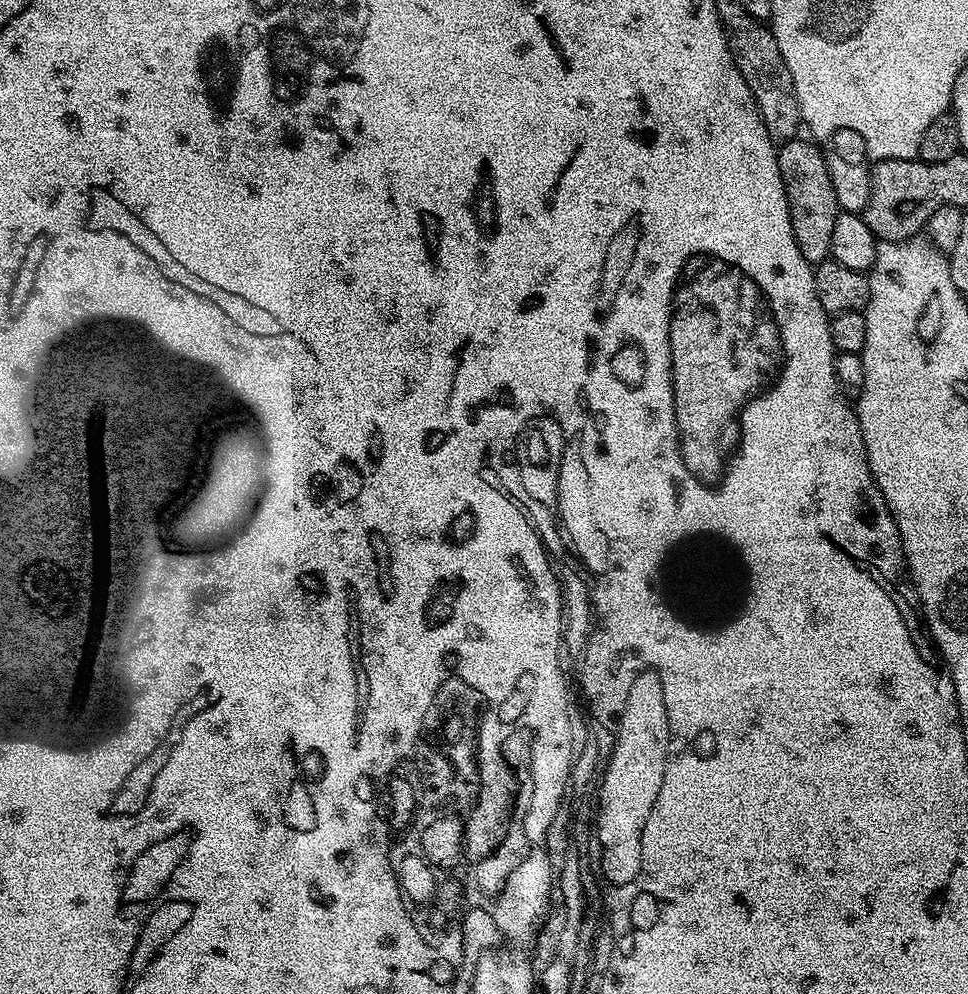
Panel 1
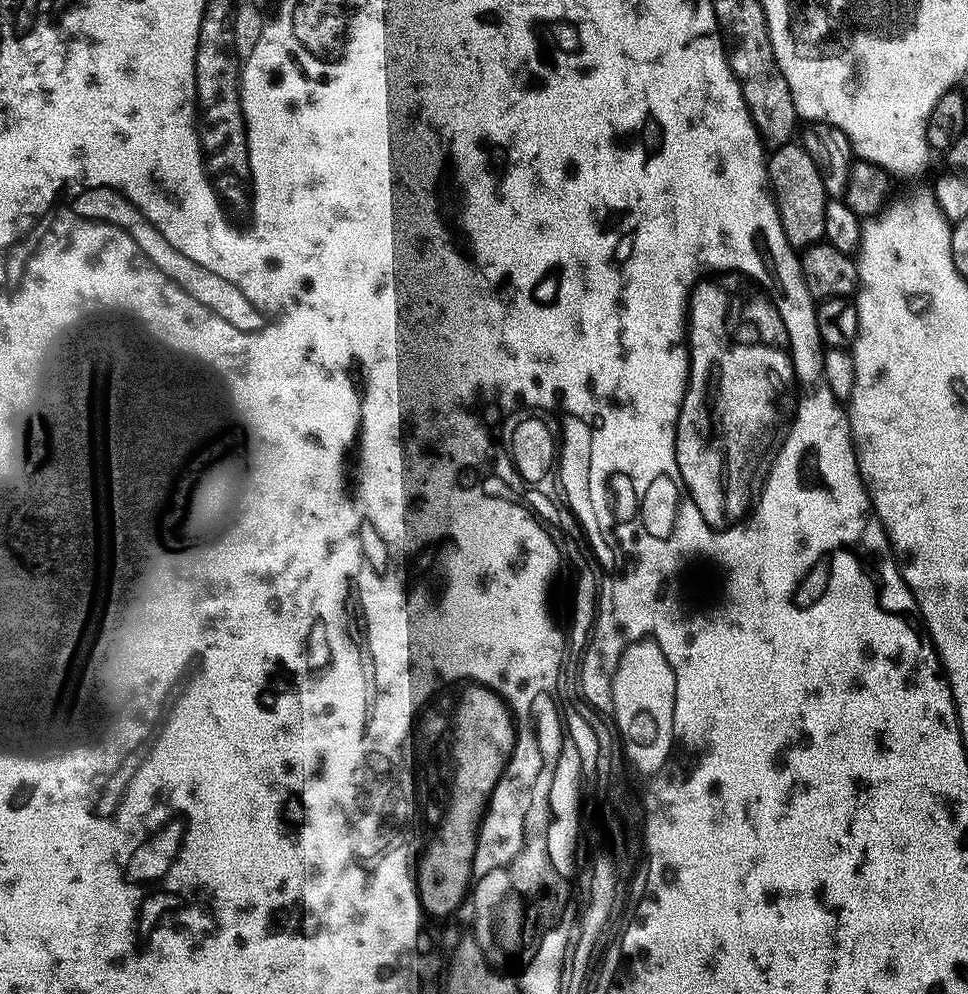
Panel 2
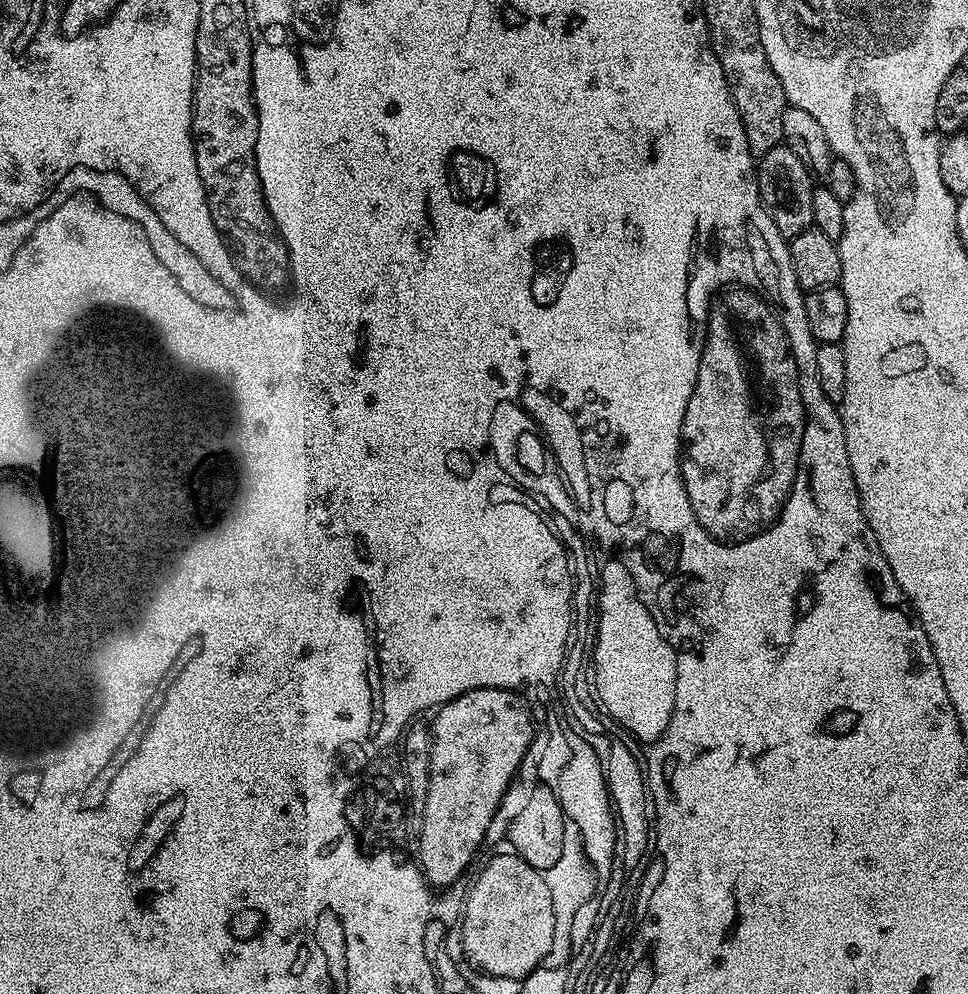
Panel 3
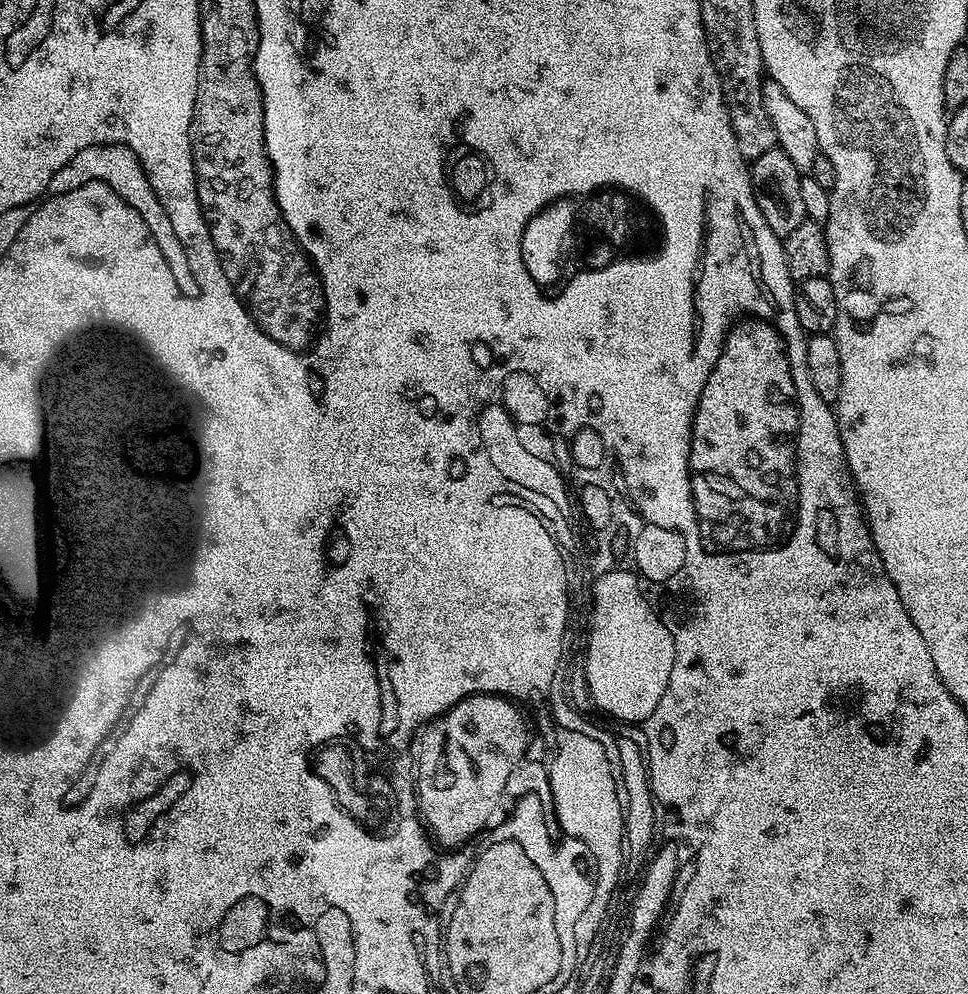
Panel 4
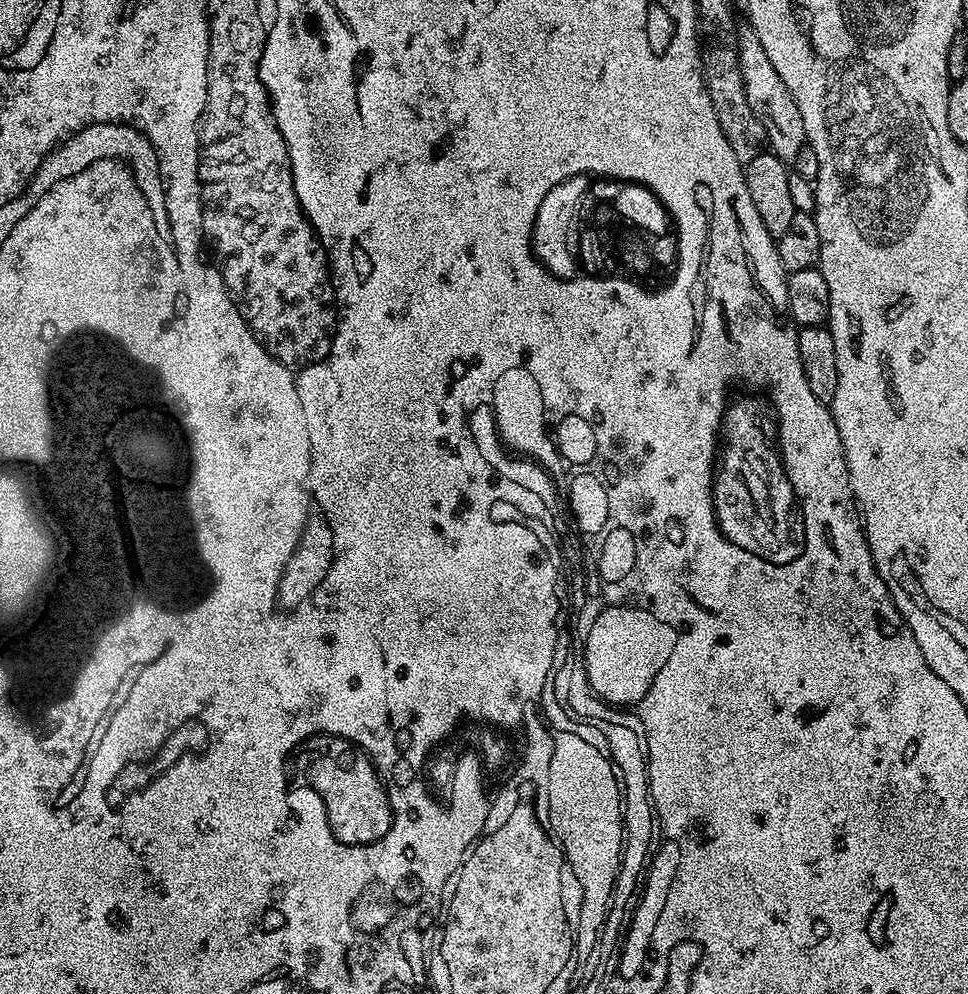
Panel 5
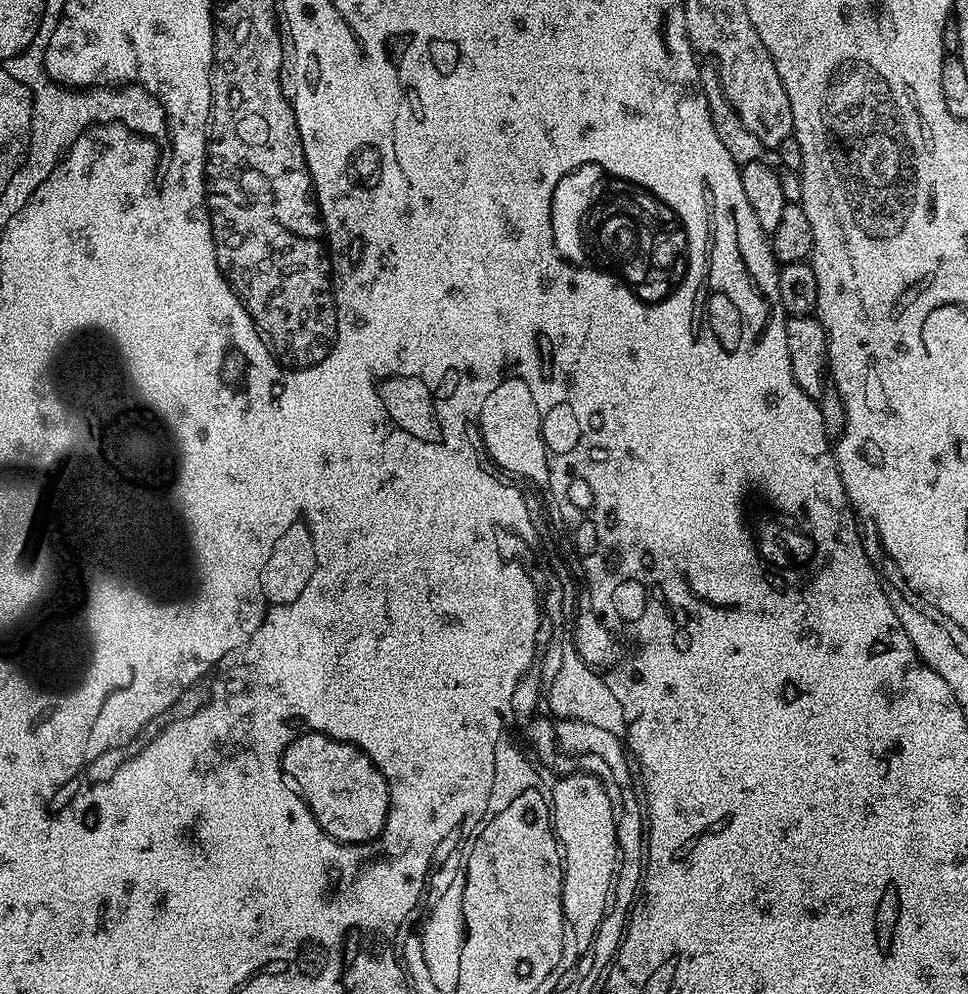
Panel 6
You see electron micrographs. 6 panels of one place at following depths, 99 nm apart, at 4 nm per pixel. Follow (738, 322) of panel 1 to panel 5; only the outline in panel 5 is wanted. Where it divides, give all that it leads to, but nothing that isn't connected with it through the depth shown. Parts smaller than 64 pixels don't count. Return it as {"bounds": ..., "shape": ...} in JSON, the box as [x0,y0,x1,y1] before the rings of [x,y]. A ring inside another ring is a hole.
{"bounds":[712,395,808,568],"shape":[[[748,395],[752,396],[733,399],[724,409],[722,447],[718,452],[712,482],[716,525],[729,542],[754,554],[760,564],[772,564],[772,568],[792,568],[792,564],[796,564],[796,560],[804,560],[804,552],[808,552],[808,512],[804,512],[803,502],[796,500],[788,475],[784,472],[784,463],[780,461],[778,433],[771,407],[756,397],[759,395]]]}

